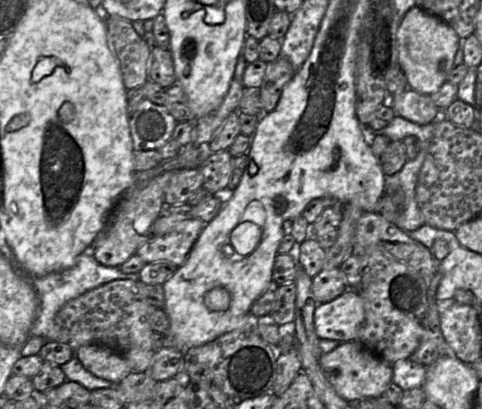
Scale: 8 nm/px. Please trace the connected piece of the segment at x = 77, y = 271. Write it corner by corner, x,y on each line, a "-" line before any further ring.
88,250
77,256
71,268
32,278
31,282
38,296
38,312
30,329
30,337
43,337
47,340
47,333
52,329
56,314
69,300
114,280
138,281
139,274
124,273
119,267
104,266

